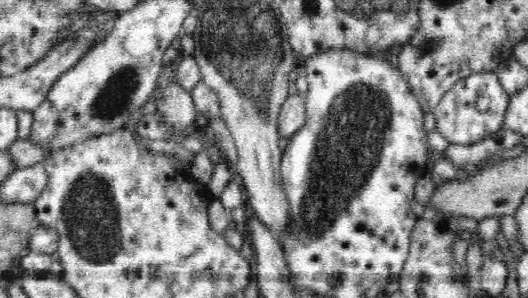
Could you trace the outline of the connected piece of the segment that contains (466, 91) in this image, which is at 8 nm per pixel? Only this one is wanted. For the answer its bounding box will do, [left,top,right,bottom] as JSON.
[431,71,509,144]

